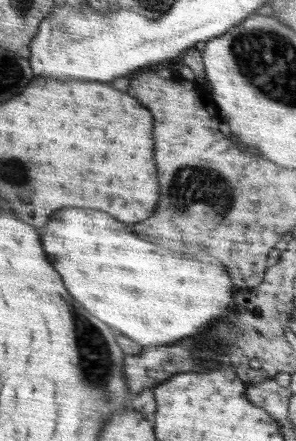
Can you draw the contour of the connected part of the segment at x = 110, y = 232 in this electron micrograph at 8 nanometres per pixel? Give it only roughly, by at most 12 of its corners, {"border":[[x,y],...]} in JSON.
{"border":[[67,207],[41,231],[69,295],[139,345],[235,309],[217,259]]}

